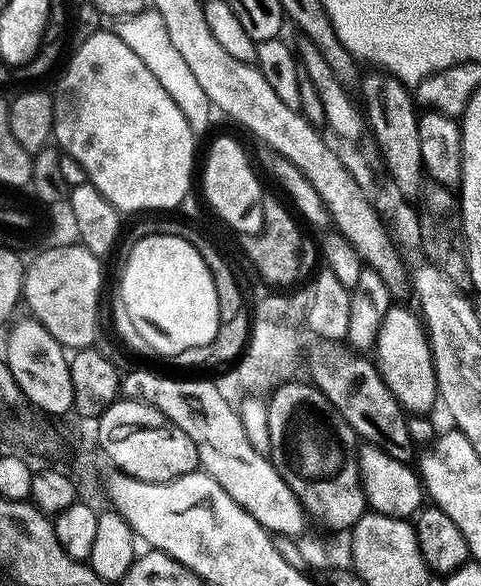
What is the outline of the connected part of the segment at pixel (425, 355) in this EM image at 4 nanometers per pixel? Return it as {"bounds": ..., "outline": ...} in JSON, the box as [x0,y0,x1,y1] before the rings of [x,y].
{"bounds":[375,304,439,414],"outline":[[[394,304],[383,316],[383,324],[377,333],[375,365],[381,371],[381,379],[406,411],[425,414],[439,402],[437,377],[433,367],[433,353],[429,347],[429,335],[425,333],[422,319],[405,306]]]}

